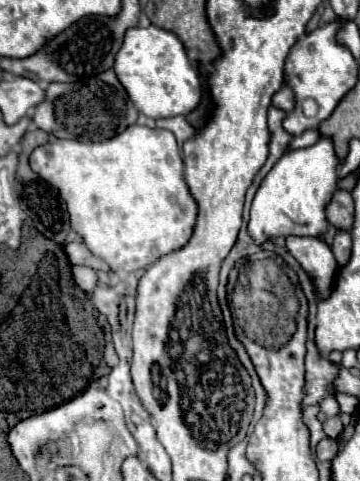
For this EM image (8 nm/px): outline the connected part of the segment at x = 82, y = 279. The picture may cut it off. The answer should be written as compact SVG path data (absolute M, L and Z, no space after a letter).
M72 265L72 277L76 281L76 285L86 291L86 293L92 293L92 289L96 287L98 283L98 275L94 269L90 267L82 267L82 265Z

